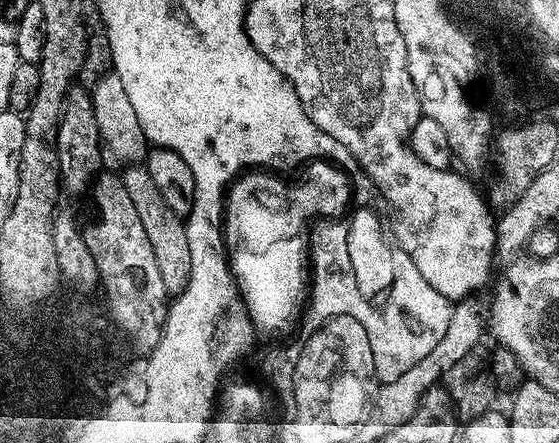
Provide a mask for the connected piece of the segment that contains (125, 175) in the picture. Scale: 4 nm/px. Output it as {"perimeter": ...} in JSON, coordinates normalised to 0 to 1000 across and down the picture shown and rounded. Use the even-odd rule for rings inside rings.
{"perimeter":[[[233,370],[216,386],[215,400],[227,424],[238,467],[250,485],[250,508],[265,530],[265,551],[272,551],[272,571],[279,578],[279,605],[286,605],[286,632],[293,637],[299,666],[317,668],[333,652],[333,634],[340,628],[340,562],[333,503],[327,492],[315,488],[308,470],[293,454],[293,442],[279,427],[272,397],[265,397],[259,372]]]}

